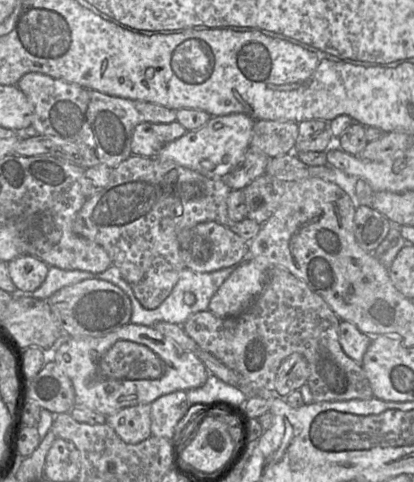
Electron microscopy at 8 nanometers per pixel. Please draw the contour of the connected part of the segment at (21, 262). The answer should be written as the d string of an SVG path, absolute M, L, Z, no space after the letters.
M26 254L8 262L7 269L17 290L33 292L44 282L49 266L37 257Z

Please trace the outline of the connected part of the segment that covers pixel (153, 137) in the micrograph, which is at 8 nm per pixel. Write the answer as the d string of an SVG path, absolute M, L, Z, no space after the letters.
M176 120L171 123L139 123L132 133L132 155L156 157L166 144L186 132L187 129Z

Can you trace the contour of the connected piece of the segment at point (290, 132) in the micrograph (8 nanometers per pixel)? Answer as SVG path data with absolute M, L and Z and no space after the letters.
M256 120L249 147L276 158L294 151L299 137L294 121Z

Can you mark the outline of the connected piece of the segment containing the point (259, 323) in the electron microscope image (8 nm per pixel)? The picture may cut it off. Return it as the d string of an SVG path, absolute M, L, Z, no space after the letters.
M271 267L267 271L263 291L244 312L237 316L224 318L210 311L197 312L185 321L182 328L201 349L212 354L239 374L247 384L259 390L273 391L281 362L292 353L299 353L305 357L310 369L307 384L315 402L371 399L373 392L362 366L348 357L339 343L340 322L341 319L329 305L303 281L282 267Z

